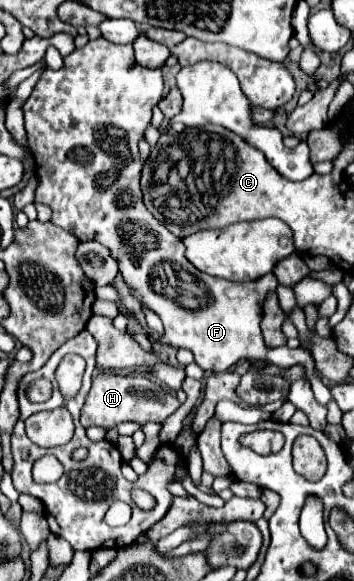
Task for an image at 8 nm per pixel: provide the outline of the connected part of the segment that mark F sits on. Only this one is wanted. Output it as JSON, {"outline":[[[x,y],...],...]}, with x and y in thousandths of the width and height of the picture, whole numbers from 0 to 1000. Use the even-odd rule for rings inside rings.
{"outline":[[[291,65],[251,69],[229,86],[184,96],[184,110],[161,124],[127,120],[88,165],[59,182],[76,248],[99,265],[110,303],[99,348],[138,351],[150,361],[144,379],[161,389],[172,386],[172,392],[218,406],[229,417],[274,413],[319,434],[319,441],[336,448],[336,468],[347,472],[359,492],[381,503],[398,503],[398,520],[410,520],[410,527],[455,547],[466,565],[460,592],[534,599],[551,613],[551,623],[579,640],[636,640],[675,620],[749,620],[754,627],[788,627],[794,633],[850,627],[867,633],[867,654],[879,657],[893,688],[907,695],[929,695],[935,675],[890,644],[890,620],[864,601],[850,596],[833,601],[814,596],[754,599],[743,589],[732,554],[743,540],[743,516],[782,496],[777,472],[749,472],[715,485],[647,485],[551,465],[545,454],[523,444],[517,417],[472,392],[460,392],[460,386],[449,386],[410,358],[393,317],[398,303],[387,299],[387,293],[404,293],[404,279],[393,272],[393,241],[410,234],[410,224],[427,210],[427,189],[455,172],[455,165],[455,120],[427,120],[387,110],[376,79],[314,76]],[[331,293],[353,293],[353,303],[336,303]]]}

